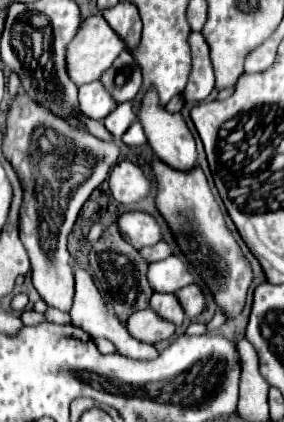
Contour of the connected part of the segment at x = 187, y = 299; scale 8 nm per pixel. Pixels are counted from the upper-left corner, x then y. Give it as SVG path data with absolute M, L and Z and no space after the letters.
M198 284L184 286L182 290L176 292L176 296L180 298L180 304L182 304L184 312L190 318L200 316L204 312L204 308L206 308L206 296L204 296L204 292L202 292L202 288Z

